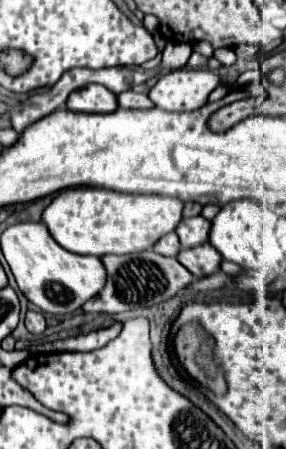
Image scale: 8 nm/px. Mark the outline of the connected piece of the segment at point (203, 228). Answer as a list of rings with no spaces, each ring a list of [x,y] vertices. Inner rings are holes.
[[[202,216],[184,218],[176,228],[176,234],[180,238],[182,248],[194,248],[194,246],[200,246],[202,242],[208,242],[210,226],[212,224]]]

